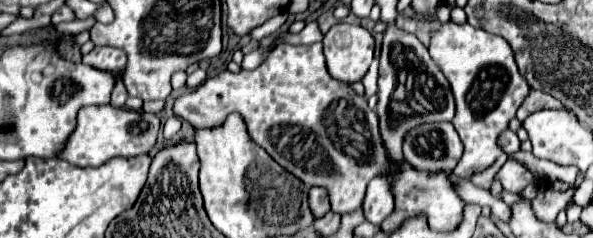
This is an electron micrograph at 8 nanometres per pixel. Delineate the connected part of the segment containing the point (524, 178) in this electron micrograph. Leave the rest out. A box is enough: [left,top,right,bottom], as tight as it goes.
[495,160,533,194]

